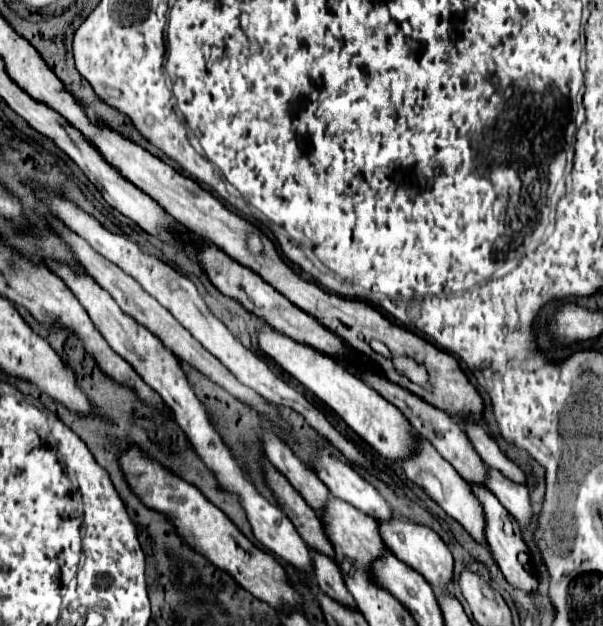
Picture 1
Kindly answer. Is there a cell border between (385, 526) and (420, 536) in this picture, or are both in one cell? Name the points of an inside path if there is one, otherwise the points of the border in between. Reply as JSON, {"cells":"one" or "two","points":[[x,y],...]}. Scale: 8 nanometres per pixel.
{"cells":"one","points":[[406,533]]}

